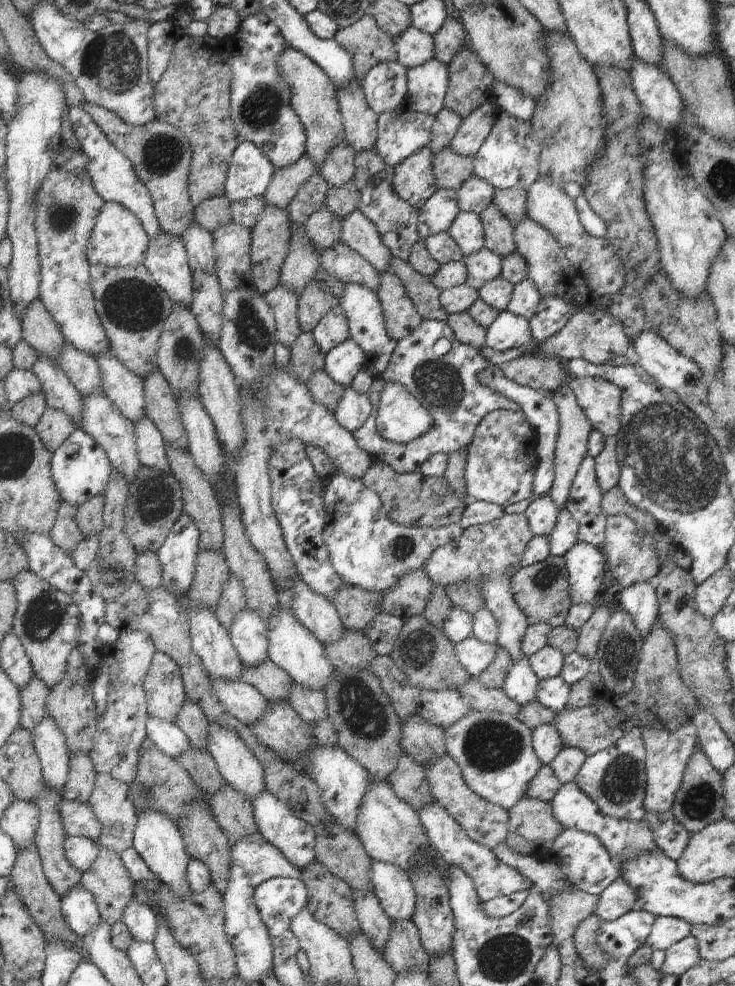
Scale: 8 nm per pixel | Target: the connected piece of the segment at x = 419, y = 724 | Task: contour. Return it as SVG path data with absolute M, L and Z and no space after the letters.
M412 715L402 722L401 745L404 752L423 766L447 754L445 729L420 715Z

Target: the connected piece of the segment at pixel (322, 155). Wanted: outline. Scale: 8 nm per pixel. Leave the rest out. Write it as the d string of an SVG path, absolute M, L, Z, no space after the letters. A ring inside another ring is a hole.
M286 48L277 58L277 69L282 80L287 82L291 94L291 107L299 116L307 134L306 154L314 161L317 172L326 160L328 153L337 144L340 137L344 138L345 126L340 114L339 104L335 95L335 84L328 75L310 60L302 51Z

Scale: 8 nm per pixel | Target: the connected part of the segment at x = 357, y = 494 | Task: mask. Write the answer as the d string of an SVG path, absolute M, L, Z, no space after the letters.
M344 473L334 474L324 482L323 505L326 511L327 523L324 525L325 540L329 557L334 570L345 580L346 584L363 588L367 591L384 594L397 585L406 574L423 569L429 556L440 547L456 540L464 529L458 524L445 527L404 526L395 523L383 509L380 497L369 489L361 479L347 477Z

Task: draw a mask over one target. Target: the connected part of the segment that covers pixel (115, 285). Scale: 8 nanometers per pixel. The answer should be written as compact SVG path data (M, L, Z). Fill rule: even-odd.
M97 264L92 265L89 271L95 311L104 327L111 350L130 372L144 380L157 368L159 338L173 302L143 264L135 267Z

